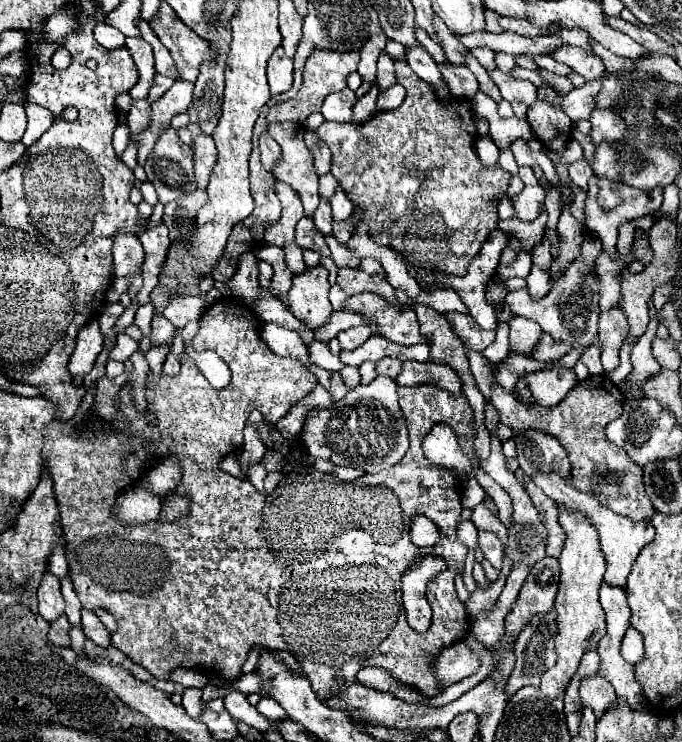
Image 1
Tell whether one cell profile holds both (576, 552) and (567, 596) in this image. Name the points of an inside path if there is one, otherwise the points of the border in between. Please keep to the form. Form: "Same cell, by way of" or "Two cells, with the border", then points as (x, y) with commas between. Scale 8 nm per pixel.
Same cell, by way of (568, 575)

